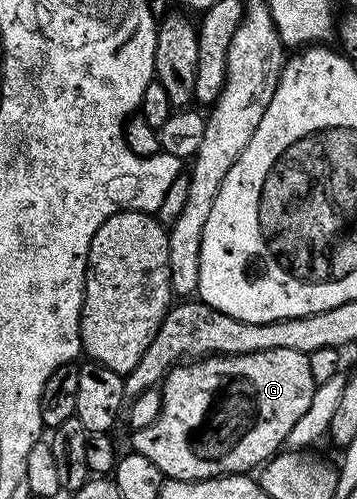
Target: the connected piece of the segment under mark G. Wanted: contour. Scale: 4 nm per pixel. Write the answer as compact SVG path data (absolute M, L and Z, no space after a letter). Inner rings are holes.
M267 349L246 355L206 355L199 359L182 362L171 368L160 384L161 408L159 409L159 417L155 417L155 421L151 425L147 425L147 429L132 432L132 450L138 455L147 457L147 461L152 461L154 465L159 465L165 479L191 481L192 479L214 479L220 475L239 475L252 472L254 470L252 467L260 468L285 447L285 438L291 433L295 421L299 421L299 417L303 417L303 413L307 413L307 405L311 405L311 397L316 387L317 383L311 377L309 357L299 349Z

